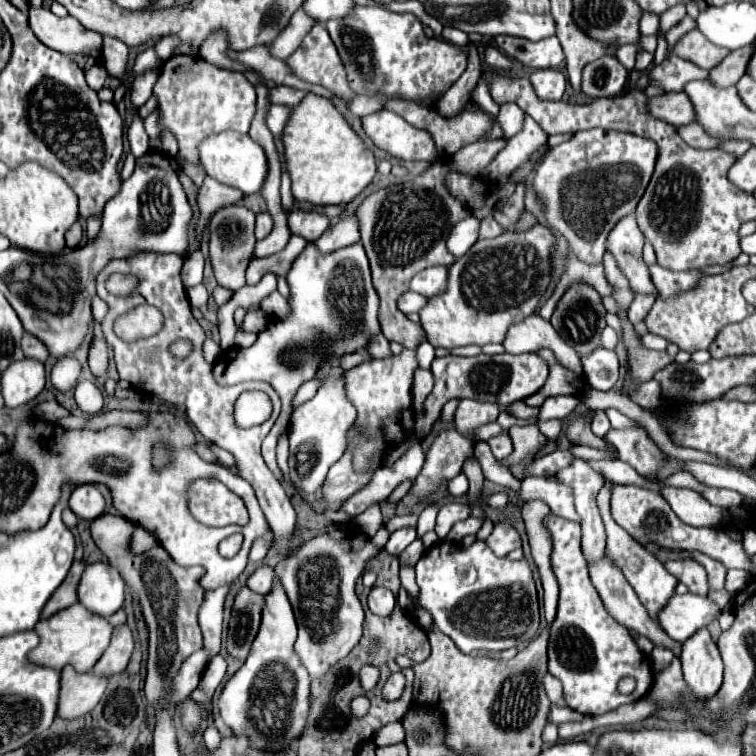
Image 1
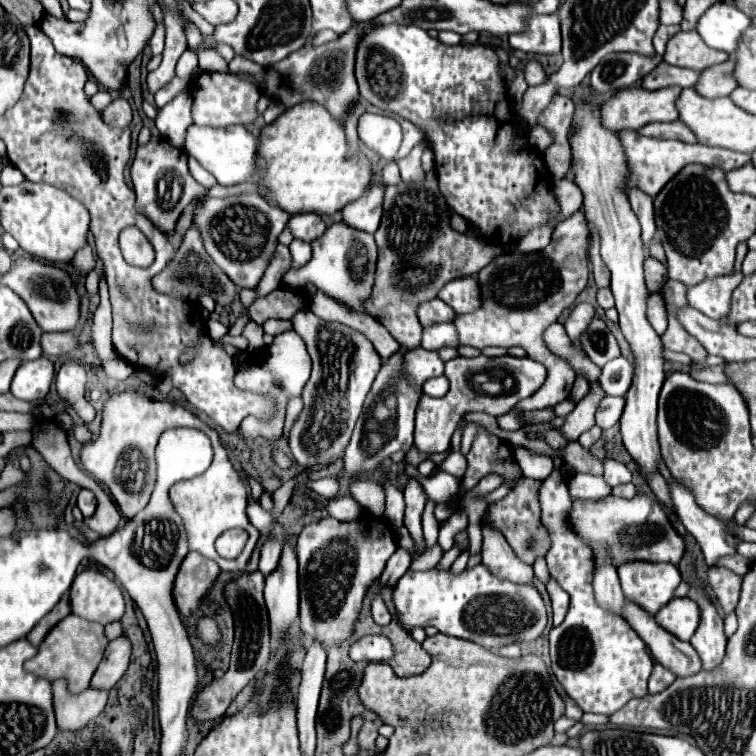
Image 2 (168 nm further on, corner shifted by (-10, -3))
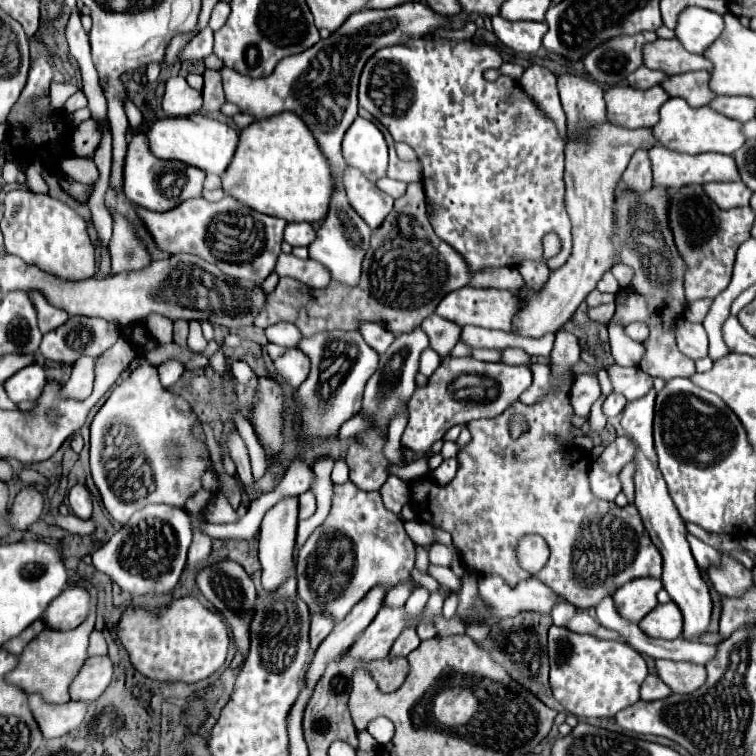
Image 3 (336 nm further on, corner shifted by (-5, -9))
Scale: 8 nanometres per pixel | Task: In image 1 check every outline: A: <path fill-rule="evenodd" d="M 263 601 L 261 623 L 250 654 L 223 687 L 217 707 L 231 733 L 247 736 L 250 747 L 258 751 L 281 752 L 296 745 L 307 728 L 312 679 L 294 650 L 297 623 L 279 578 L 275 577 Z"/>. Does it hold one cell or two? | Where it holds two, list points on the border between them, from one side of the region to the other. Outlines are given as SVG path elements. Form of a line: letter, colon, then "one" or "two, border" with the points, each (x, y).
A: one

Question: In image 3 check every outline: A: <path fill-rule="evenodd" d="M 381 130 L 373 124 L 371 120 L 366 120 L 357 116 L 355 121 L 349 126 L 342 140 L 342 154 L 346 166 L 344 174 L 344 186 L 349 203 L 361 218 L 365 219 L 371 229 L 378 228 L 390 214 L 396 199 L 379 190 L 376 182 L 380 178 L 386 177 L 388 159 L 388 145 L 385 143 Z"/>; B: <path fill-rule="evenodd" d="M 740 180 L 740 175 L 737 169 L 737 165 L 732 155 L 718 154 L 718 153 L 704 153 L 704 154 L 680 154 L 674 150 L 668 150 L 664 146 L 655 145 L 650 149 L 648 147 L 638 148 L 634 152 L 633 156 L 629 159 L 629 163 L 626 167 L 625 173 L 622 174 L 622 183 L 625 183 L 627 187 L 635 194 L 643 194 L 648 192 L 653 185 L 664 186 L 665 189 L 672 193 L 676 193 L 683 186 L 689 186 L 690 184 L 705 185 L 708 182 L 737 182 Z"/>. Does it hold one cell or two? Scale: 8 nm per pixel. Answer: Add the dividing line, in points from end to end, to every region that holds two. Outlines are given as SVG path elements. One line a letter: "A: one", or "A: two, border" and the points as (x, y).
A: two, border (347, 165), (355, 168), (363, 176), (375, 183)
B: two, border (648, 149), (651, 167), (653, 184)

